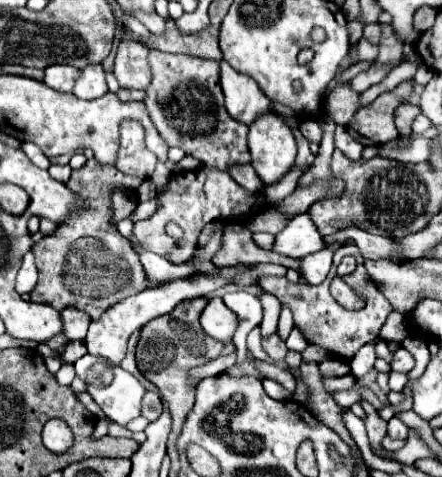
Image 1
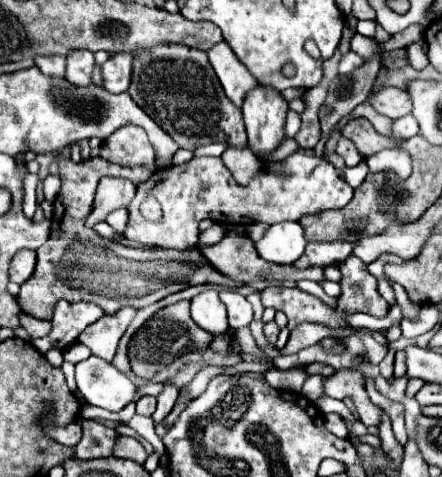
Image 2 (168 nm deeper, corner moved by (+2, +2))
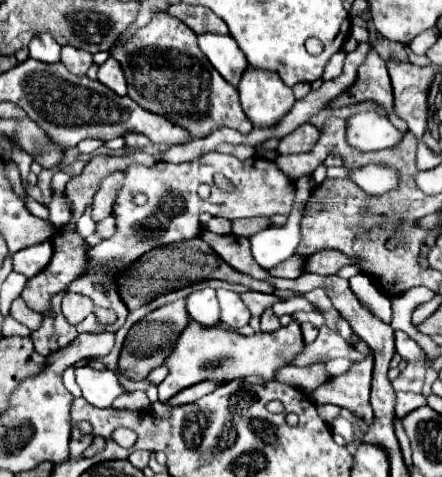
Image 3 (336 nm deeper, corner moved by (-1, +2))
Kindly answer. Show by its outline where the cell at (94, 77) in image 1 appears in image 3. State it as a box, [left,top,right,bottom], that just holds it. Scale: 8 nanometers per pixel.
[61,46,93,76]

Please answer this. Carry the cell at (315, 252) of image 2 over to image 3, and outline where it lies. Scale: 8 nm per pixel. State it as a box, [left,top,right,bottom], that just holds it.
[267,256,305,278]

